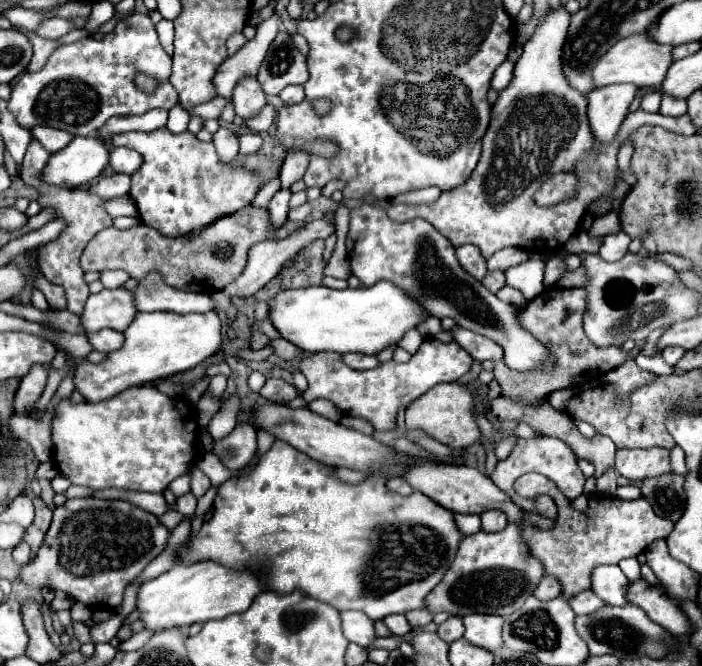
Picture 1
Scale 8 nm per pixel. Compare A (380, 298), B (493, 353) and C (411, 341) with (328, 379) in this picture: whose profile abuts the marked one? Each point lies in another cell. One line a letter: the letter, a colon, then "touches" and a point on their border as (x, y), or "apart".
A: touches (325, 350)
B: touches (464, 349)
C: touches (418, 347)

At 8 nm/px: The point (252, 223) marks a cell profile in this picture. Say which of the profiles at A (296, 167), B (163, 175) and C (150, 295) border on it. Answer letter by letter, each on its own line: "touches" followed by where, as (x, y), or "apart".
A: apart
B: touches (162, 233)
C: touches (172, 285)

